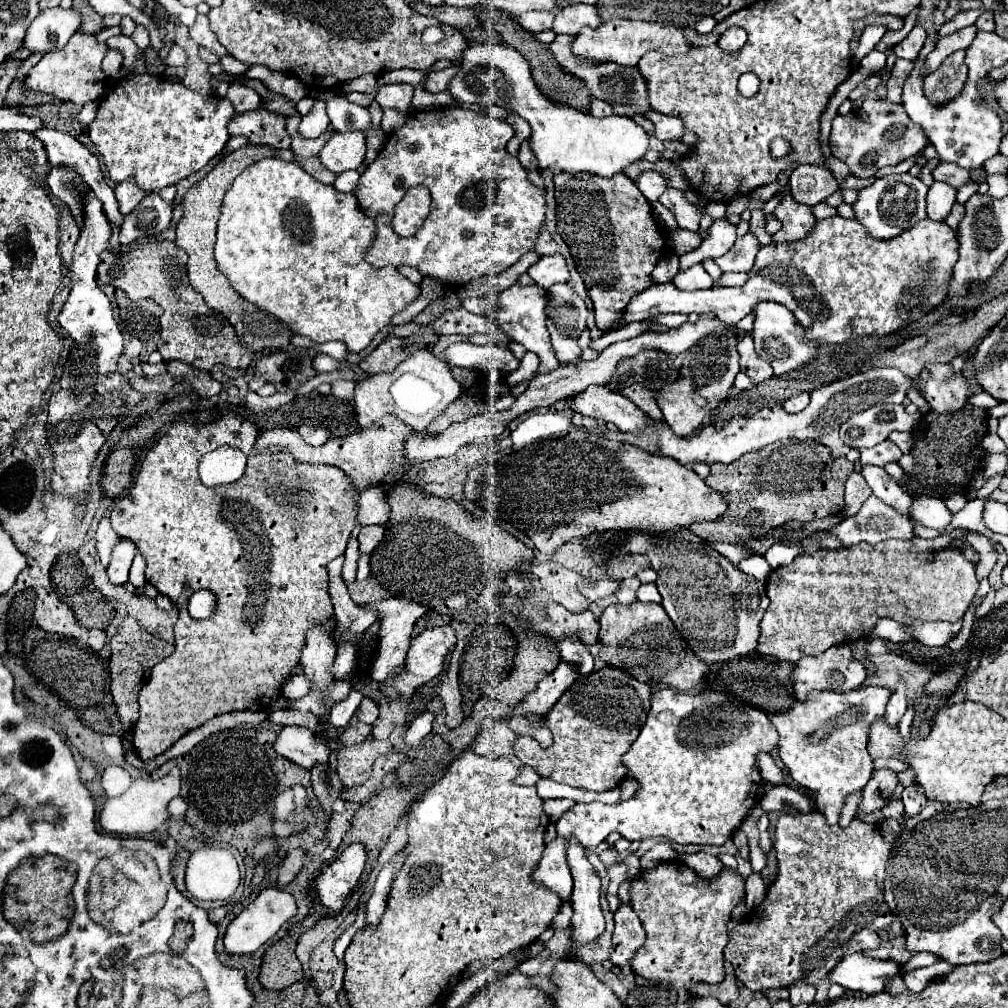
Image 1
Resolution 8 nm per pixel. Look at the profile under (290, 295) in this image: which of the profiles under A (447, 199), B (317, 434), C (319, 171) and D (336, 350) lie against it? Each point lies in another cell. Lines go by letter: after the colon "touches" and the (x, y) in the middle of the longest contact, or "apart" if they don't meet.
A: touches (372, 246)
B: apart
C: touches (311, 175)
D: touches (335, 340)

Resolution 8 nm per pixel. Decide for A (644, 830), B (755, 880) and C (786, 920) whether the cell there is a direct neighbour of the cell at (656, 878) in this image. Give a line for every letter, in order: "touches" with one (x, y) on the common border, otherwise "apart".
A: apart
B: touches (744, 888)
C: touches (725, 946)

